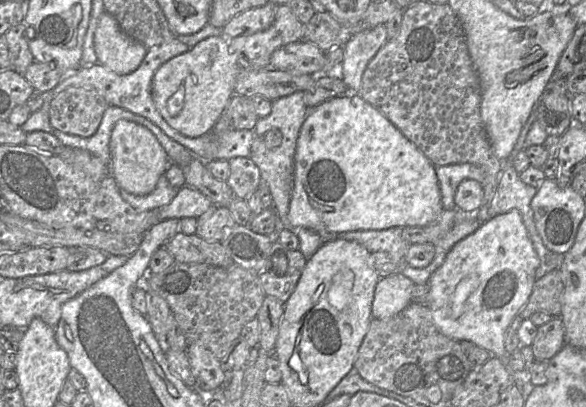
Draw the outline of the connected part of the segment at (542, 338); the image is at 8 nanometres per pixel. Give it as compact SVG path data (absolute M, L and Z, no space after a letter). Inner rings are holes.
M553 317L539 326L532 348L535 361L548 362L565 344L564 325L560 317Z

